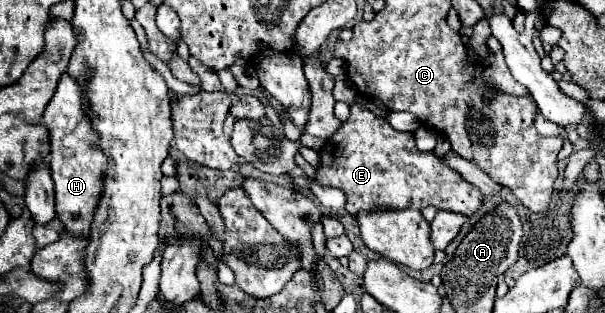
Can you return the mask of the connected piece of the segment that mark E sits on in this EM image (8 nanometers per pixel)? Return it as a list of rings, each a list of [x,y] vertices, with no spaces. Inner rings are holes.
[[[359,104],[351,106],[349,120],[325,142],[319,158],[321,166],[315,174],[315,182],[343,190],[347,196],[345,208],[351,216],[375,210],[423,210],[425,206],[471,216],[483,202],[479,188],[467,184],[433,152],[417,150],[413,134],[389,128],[385,118],[375,116]]]

